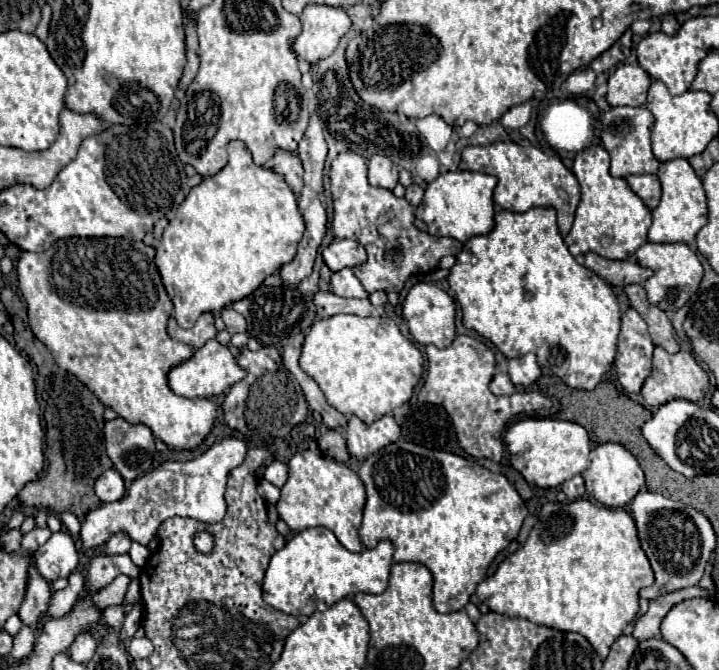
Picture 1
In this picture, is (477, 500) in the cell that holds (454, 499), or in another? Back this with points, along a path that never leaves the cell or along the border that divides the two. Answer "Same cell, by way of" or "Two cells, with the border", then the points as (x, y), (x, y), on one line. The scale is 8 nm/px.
Same cell, by way of (466, 503)

